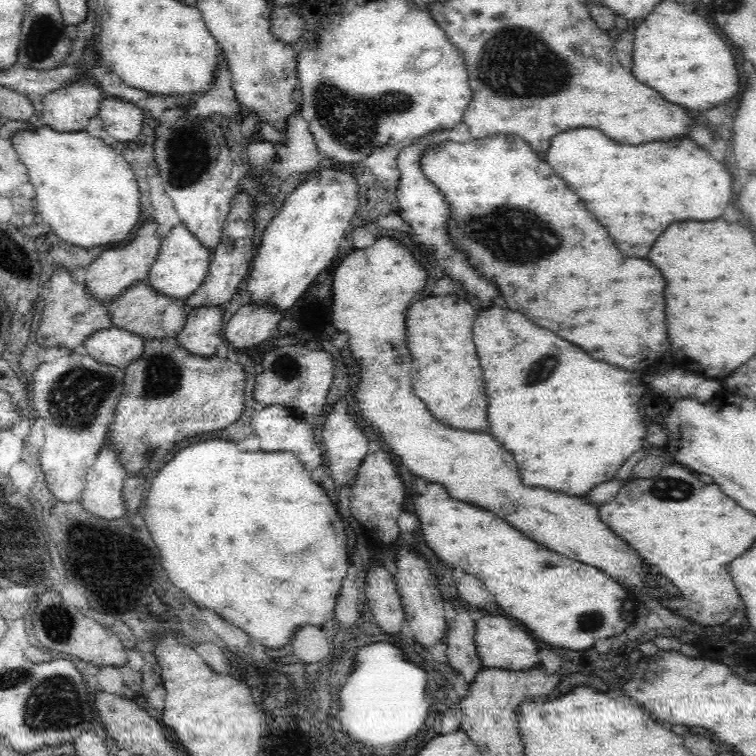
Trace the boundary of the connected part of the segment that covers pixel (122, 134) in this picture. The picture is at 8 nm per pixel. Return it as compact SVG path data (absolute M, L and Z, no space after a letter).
M104 96L98 115L108 134L120 142L134 140L144 126L143 110L124 98Z

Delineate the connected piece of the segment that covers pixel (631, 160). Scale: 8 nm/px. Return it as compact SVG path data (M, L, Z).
M572 128L552 138L546 160L556 174L574 192L578 192L578 196L586 202L586 208L608 228L622 254L636 258L648 256L652 242L668 228L668 224L680 220L714 220L722 216L722 210L735 196L725 165L714 160L706 149L699 148L688 137L670 142L650 142L642 146L620 146L596 128Z

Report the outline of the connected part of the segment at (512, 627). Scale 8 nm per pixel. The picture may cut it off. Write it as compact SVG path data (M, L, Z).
M475 612L474 631L476 655L480 659L481 666L505 668L506 670L528 670L540 662L532 636L525 632L524 627L512 623L507 617Z

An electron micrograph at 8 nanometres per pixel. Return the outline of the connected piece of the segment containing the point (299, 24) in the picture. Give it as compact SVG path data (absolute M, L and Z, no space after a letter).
M276 7L269 17L270 33L283 43L297 46L300 42L300 32L303 29L303 19L293 12L292 7Z

